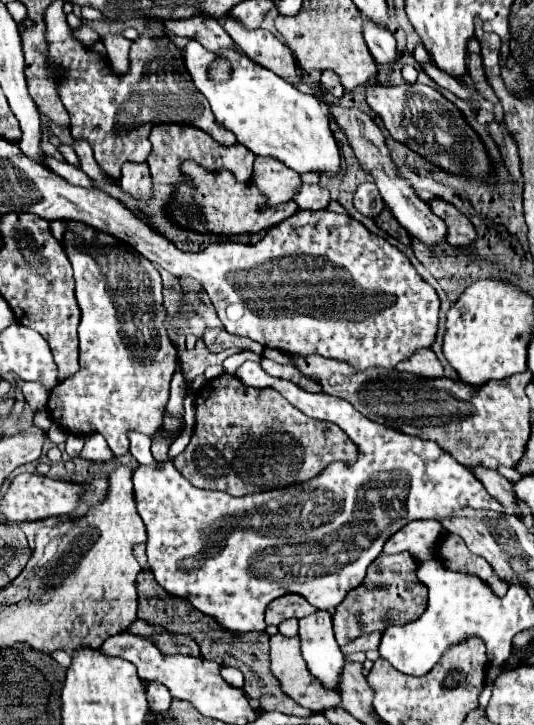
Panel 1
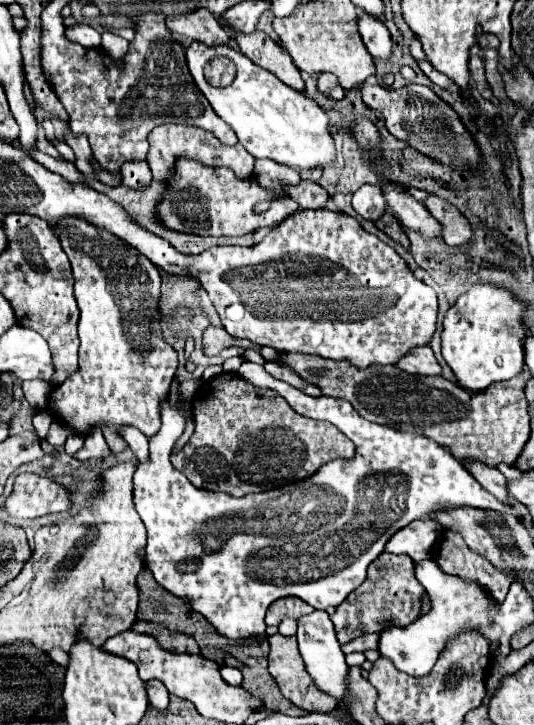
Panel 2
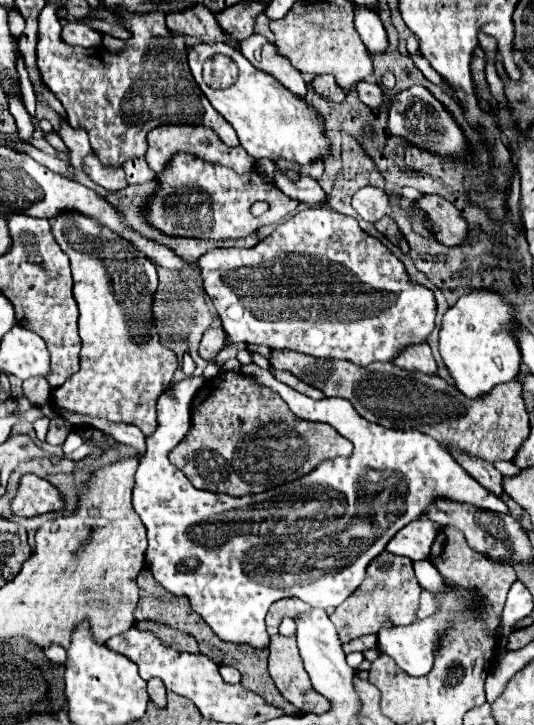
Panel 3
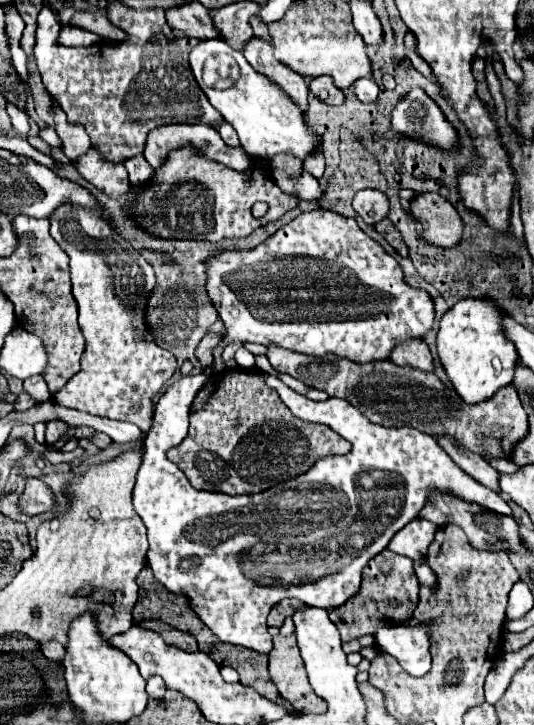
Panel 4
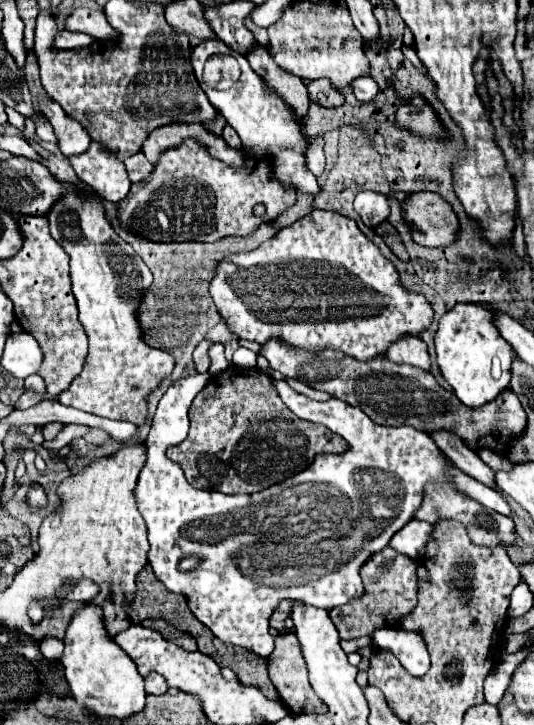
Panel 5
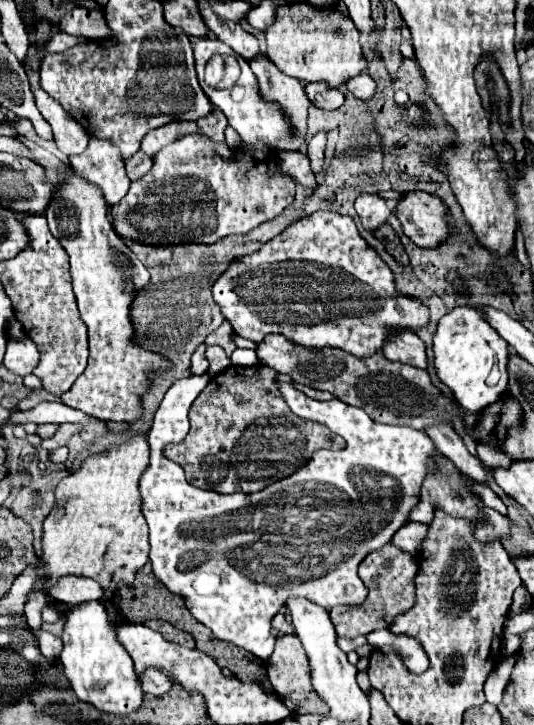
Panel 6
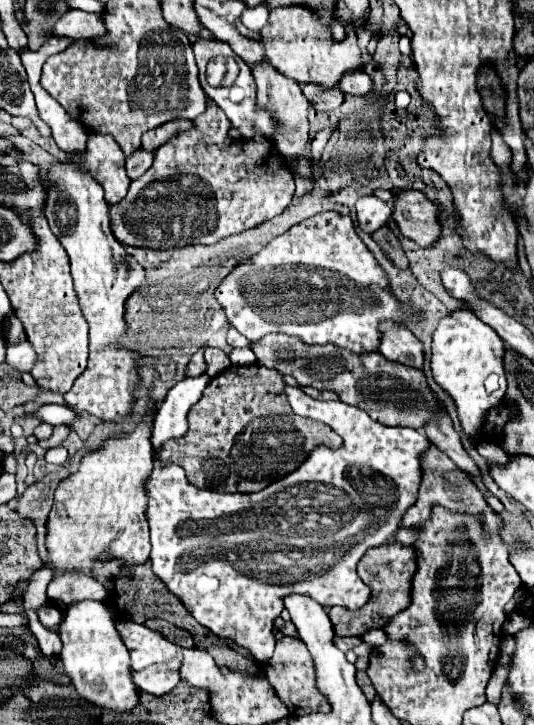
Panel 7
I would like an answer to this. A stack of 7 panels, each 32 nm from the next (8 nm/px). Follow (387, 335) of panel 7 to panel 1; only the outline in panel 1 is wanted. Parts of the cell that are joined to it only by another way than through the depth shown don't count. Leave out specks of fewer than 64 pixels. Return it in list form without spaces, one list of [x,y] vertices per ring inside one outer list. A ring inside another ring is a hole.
[[[422,348],[420,352],[414,352],[408,360],[402,360],[396,368],[400,372],[410,372],[410,374],[424,376],[424,378],[442,378],[444,376],[442,364],[438,362],[436,354],[430,348]]]

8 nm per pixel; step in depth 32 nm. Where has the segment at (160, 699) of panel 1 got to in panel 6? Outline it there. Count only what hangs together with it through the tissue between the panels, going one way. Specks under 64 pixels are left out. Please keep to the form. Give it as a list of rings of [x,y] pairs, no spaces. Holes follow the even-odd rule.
[[[148,668],[146,672],[142,672],[138,676],[142,680],[144,692],[154,694],[154,696],[162,696],[162,694],[166,694],[174,686],[172,680],[168,680],[168,676],[164,676],[164,672],[160,672],[158,668]]]

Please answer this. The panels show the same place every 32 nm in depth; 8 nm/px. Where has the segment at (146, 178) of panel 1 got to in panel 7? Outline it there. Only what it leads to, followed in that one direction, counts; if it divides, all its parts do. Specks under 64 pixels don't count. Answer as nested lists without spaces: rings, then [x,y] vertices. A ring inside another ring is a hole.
[[[142,148],[136,150],[132,156],[126,158],[126,170],[128,170],[128,176],[142,176],[150,166],[152,166],[152,154],[150,152],[144,152]]]

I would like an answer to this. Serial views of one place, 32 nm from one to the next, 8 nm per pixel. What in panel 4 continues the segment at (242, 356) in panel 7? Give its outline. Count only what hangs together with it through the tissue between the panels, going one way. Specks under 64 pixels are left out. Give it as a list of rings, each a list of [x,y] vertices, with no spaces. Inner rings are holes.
[[[238,348],[236,350],[236,354],[234,354],[234,360],[236,360],[236,364],[240,366],[240,368],[254,368],[256,366],[256,360],[254,360],[256,356],[252,354],[252,352],[248,352],[246,348]]]

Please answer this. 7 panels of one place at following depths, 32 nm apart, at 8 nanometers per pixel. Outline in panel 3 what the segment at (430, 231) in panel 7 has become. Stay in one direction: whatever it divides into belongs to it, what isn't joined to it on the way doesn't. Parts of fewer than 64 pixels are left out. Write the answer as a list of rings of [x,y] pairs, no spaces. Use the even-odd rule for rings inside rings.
[[[424,194],[420,200],[416,200],[416,204],[420,204],[424,216],[428,216],[432,224],[436,224],[436,234],[432,234],[434,240],[444,246],[462,244],[462,240],[466,240],[466,228],[468,228],[466,220],[462,220],[460,212],[448,200],[444,198],[430,200],[430,196],[436,194]]]

